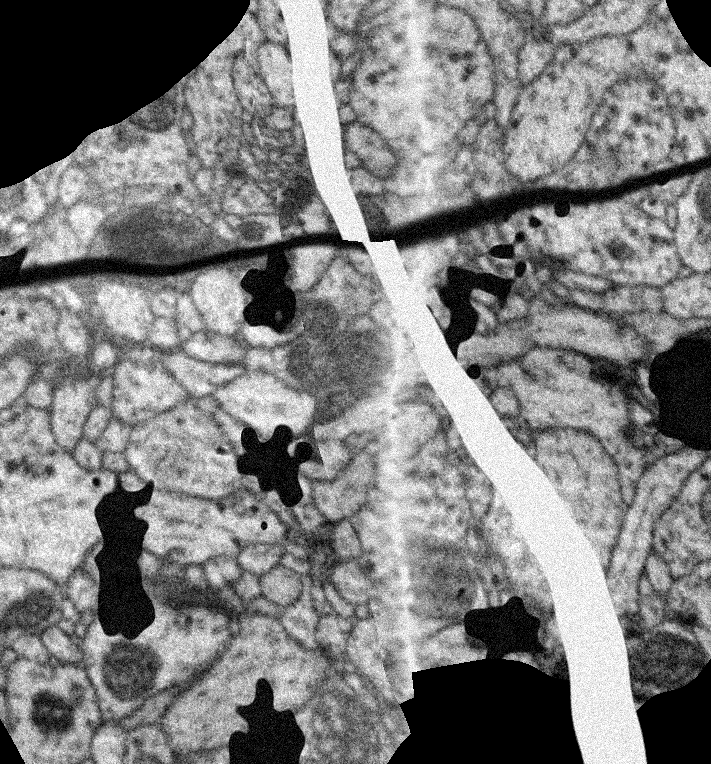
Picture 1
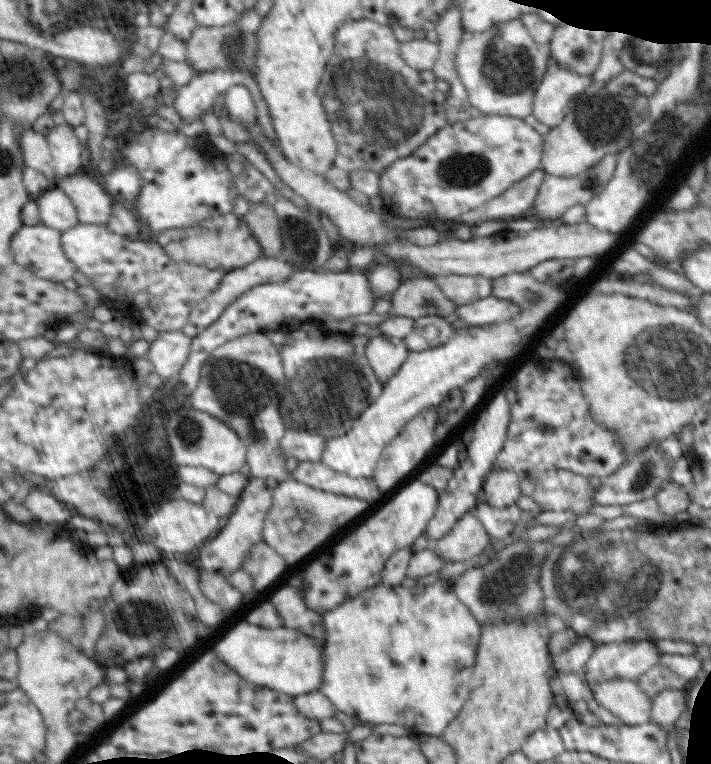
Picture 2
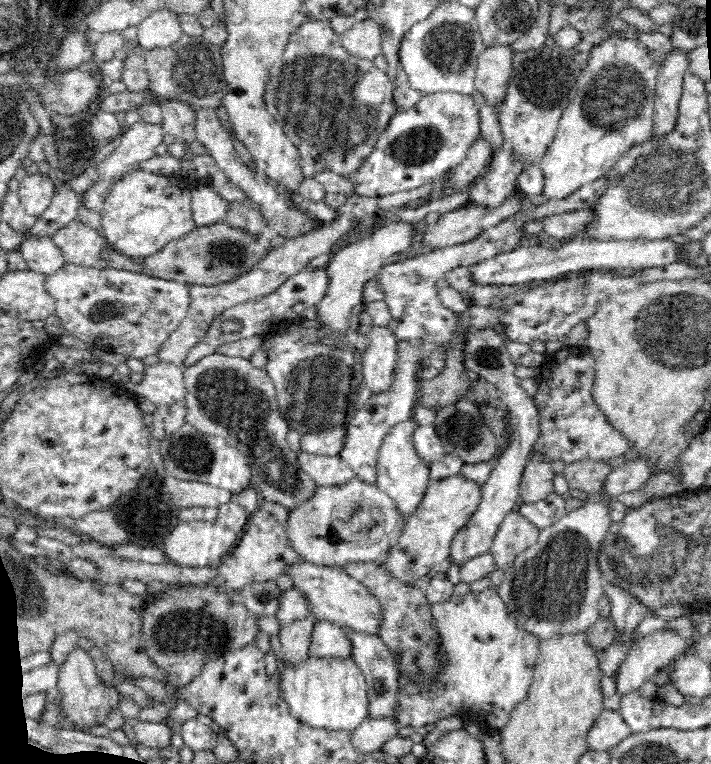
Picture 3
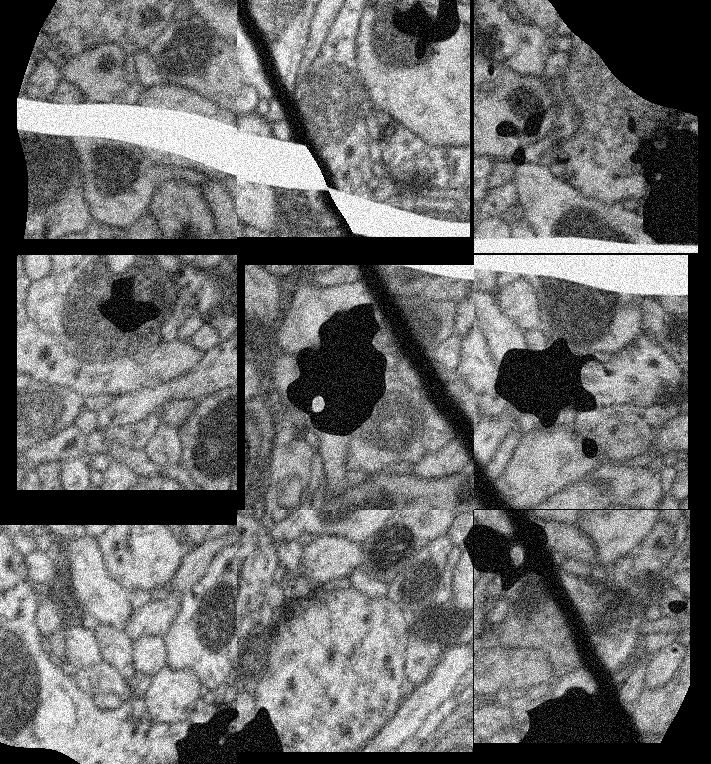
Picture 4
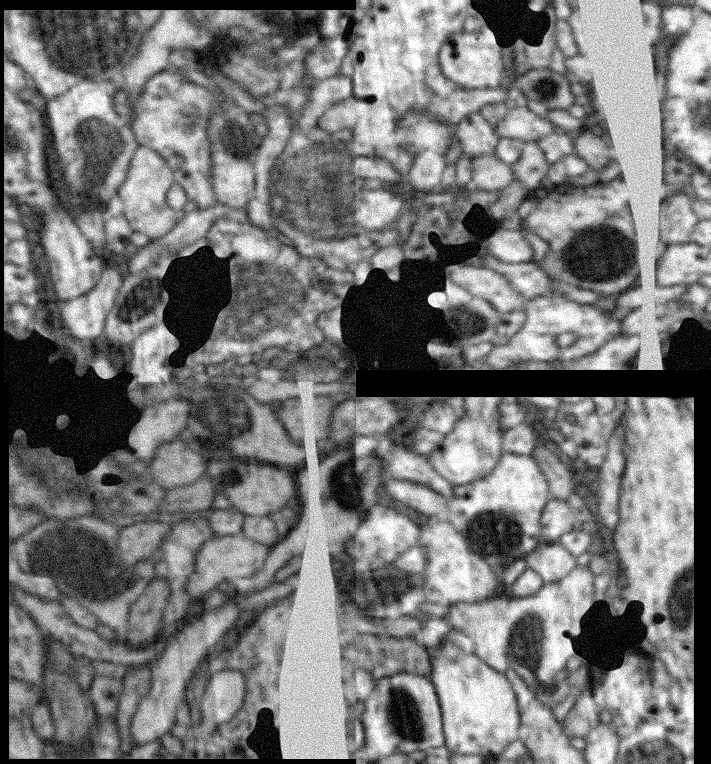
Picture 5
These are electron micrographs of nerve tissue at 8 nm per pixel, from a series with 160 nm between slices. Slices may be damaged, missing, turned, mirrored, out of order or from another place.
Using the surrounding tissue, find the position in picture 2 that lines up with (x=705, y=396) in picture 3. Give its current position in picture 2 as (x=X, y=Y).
(x=690, y=436)

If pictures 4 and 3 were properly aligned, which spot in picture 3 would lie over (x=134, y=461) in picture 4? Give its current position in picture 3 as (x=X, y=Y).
(x=191, y=182)

